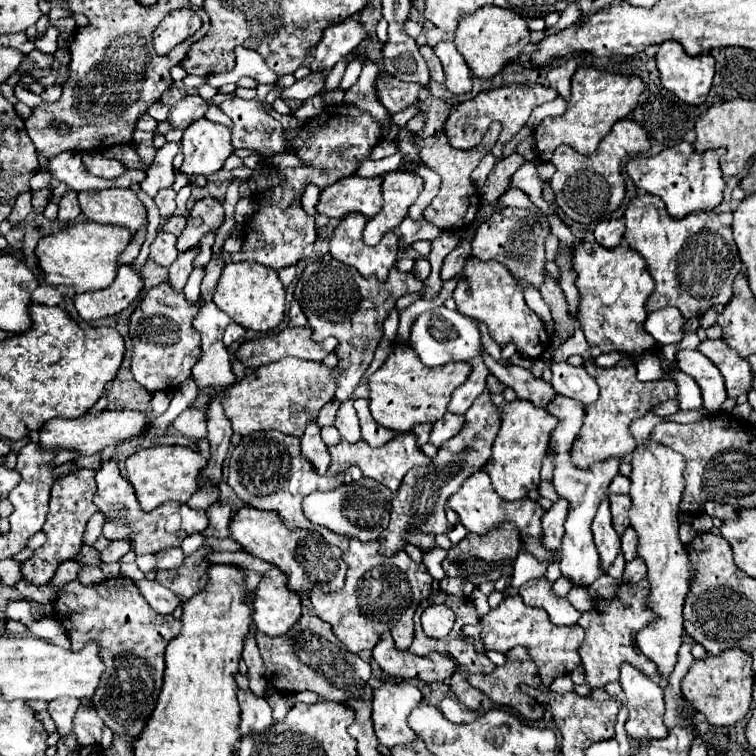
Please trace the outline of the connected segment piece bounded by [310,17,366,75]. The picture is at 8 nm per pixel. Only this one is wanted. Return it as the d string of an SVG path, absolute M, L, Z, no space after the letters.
M346 19L338 25L332 25L324 31L322 41L314 49L314 61L310 65L310 71L328 75L338 61L348 57L352 49L364 39L364 25L356 19Z

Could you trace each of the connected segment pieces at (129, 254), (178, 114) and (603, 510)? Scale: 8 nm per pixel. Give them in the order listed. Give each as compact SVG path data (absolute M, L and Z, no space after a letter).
M141 227L139 231L135 234L132 243L126 247L126 249L118 257L118 262L120 265L130 265L132 264L137 256L139 255L142 244L146 239L146 227Z
M188 95L188 97L180 99L176 105L170 107L166 121L172 125L172 129L184 131L184 129L188 129L188 125L192 121L204 119L208 107L210 107L210 103L204 101L200 95Z
M608 497L600 503L594 523L592 523L592 533L594 533L594 543L598 547L598 553L602 557L602 567L608 569L608 565L614 561L614 557L620 551L620 537L612 527L612 517L610 517L610 505Z

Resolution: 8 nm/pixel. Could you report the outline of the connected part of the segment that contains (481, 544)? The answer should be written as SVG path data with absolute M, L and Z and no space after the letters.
M498 525L490 529L486 535L468 533L458 545L448 551L444 561L444 571L448 577L464 577L474 585L484 581L496 581L502 575L510 575L514 567L514 559L520 551L520 531L514 525Z

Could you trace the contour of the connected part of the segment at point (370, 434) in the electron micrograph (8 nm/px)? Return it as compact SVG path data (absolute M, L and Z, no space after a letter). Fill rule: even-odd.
M356 399L356 401L354 401L354 409L356 409L358 419L360 419L362 439L364 439L368 445L380 447L380 445L386 445L386 443L394 437L394 431L390 431L390 429L386 429L386 427L380 427L380 425L372 419L366 399Z

